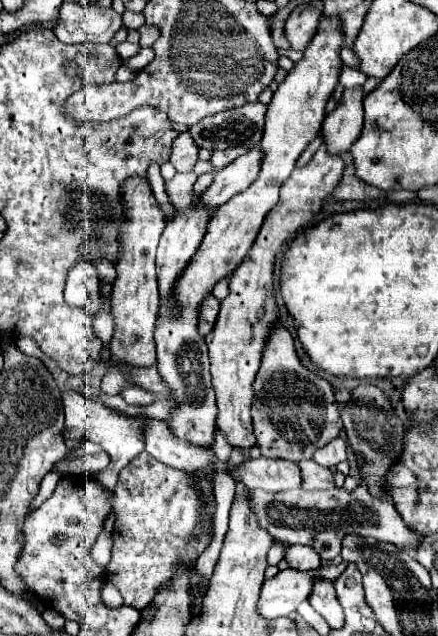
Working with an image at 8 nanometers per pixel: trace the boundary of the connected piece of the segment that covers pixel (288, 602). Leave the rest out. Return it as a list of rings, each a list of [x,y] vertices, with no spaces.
[[[345,563],[339,565],[323,565],[311,571],[295,571],[291,567],[279,571],[273,579],[265,579],[257,610],[267,619],[287,617],[297,611],[297,605],[307,601],[311,595],[311,585],[315,585],[315,577],[327,577],[327,581],[335,581],[343,571]]]

